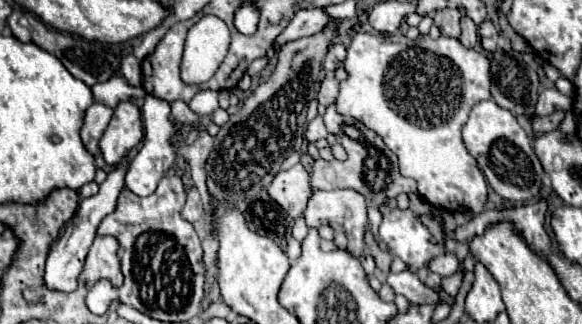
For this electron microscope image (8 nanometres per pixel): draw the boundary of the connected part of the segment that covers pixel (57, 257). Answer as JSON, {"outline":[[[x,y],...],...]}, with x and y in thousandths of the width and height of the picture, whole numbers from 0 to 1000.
{"outline":[[[203,509],[196,515],[182,559],[172,571],[172,590],[162,602],[162,608],[148,608],[137,620],[134,633],[134,651],[131,651],[131,676],[124,676],[110,719],[100,731],[100,750],[93,750],[82,799],[79,799],[79,886],[86,892],[96,892],[96,898],[127,898],[134,886],[134,849],[141,836],[141,818],[144,818],[144,799],[151,787],[151,769],[165,731],[165,713],[168,713],[168,694],[175,688],[175,676],[182,664],[189,664],[199,633],[203,633],[203,602],[206,590],[213,583],[213,540],[216,540],[216,522],[213,509]]]}

